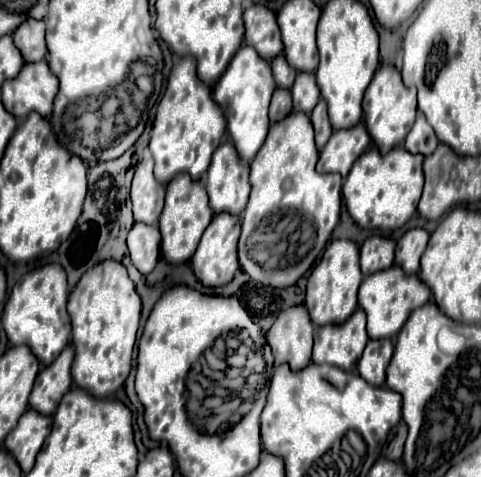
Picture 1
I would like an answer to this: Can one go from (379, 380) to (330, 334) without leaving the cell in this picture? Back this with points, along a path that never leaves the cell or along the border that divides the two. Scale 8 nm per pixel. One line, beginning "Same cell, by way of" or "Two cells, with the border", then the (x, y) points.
Two cells, with the border (355, 371), (358, 362), (361, 360), (363, 351), (365, 350), (365, 347), (367, 346), (367, 343), (370, 340)

